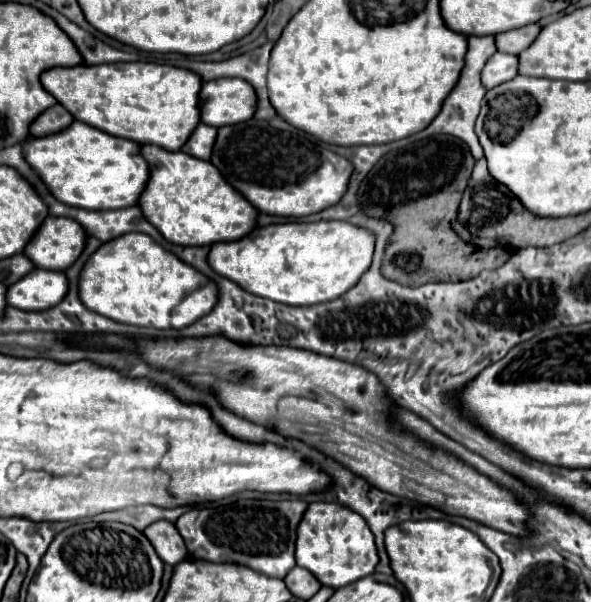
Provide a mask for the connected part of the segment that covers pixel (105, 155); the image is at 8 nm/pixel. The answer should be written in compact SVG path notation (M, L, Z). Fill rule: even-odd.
M74 121L60 133L26 143L24 157L40 173L58 201L82 209L108 211L132 207L138 203L150 177L148 161L142 157L136 141L114 137L80 121Z

